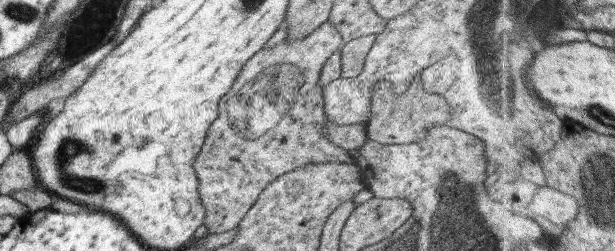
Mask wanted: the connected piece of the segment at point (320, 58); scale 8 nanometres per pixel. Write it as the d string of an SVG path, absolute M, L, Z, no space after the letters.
M329 21L322 23L318 30L296 42L288 42L288 35L284 40L284 35L276 31L276 35L268 39L268 47L263 47L244 64L236 81L228 90L228 97L219 99L217 118L208 128L201 152L194 162L201 204L205 207L203 224L206 225L209 235L238 227L265 187L280 178L280 175L300 169L309 163L357 163L357 150L344 149L332 143L321 131L323 125L330 121L323 110L323 90L318 84L320 73L326 60L343 44L336 26Z

